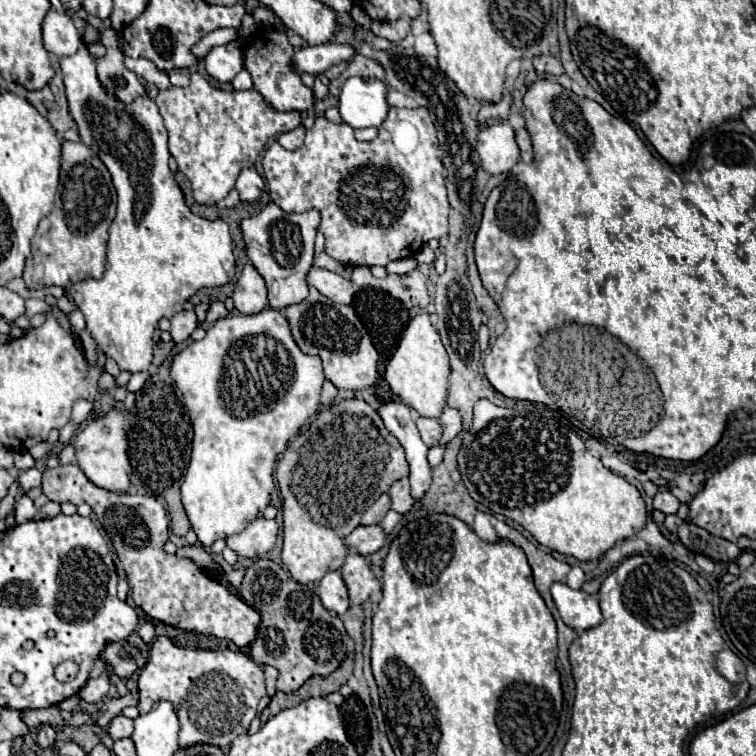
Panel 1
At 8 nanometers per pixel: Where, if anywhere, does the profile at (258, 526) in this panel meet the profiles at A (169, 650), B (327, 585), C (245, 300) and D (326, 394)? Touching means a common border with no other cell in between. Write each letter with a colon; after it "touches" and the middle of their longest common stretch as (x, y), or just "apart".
A: apart
B: apart
C: apart
D: apart

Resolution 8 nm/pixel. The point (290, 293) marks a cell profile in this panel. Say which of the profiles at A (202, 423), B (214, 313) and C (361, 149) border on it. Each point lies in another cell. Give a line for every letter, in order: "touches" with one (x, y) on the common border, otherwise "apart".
A: touches (274, 308)
B: apart
C: touches (300, 212)

